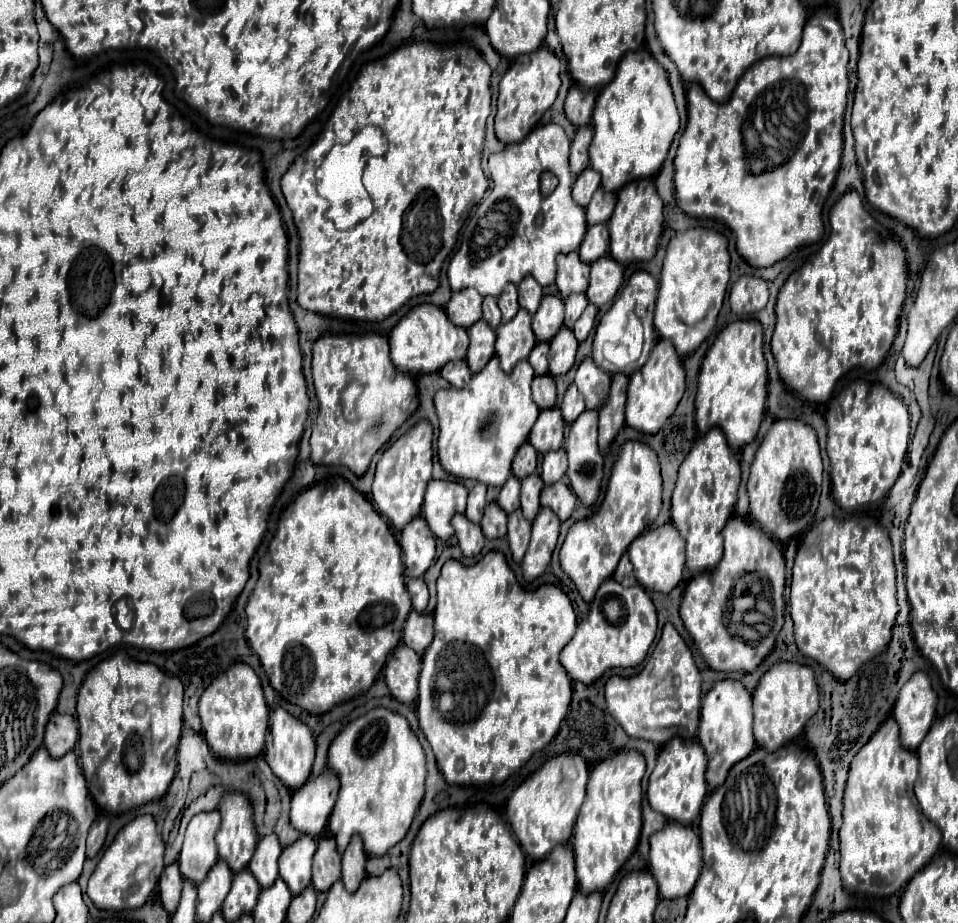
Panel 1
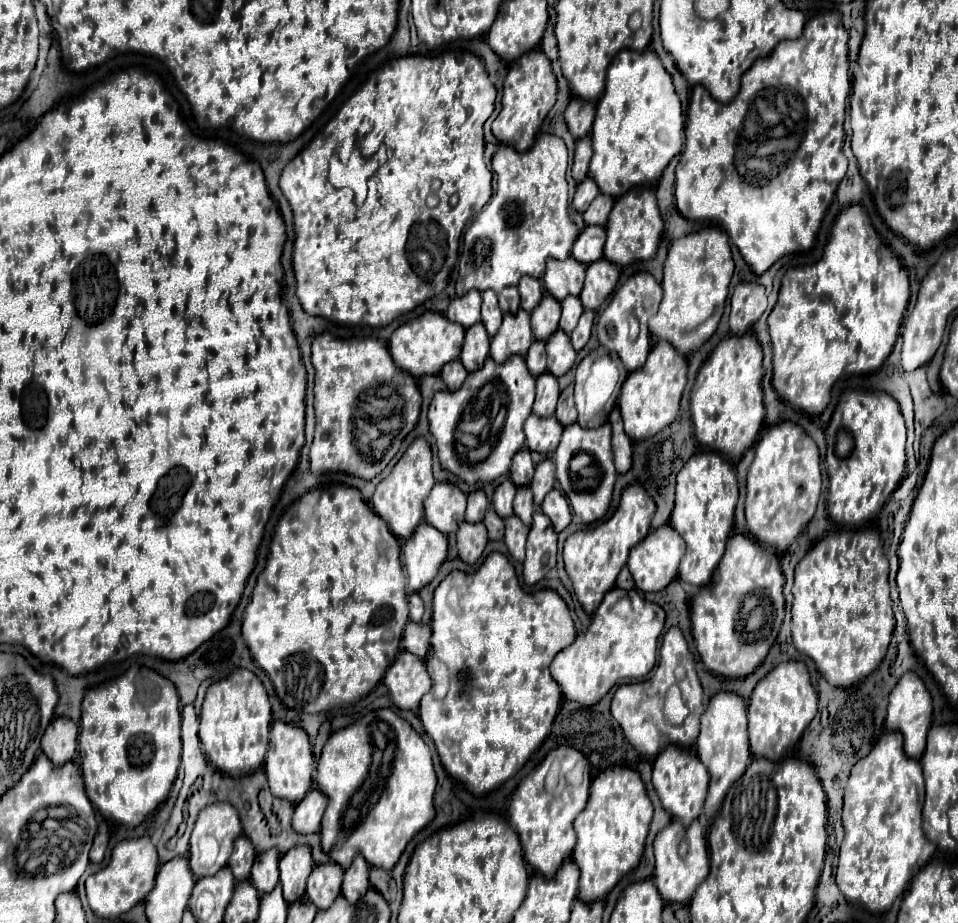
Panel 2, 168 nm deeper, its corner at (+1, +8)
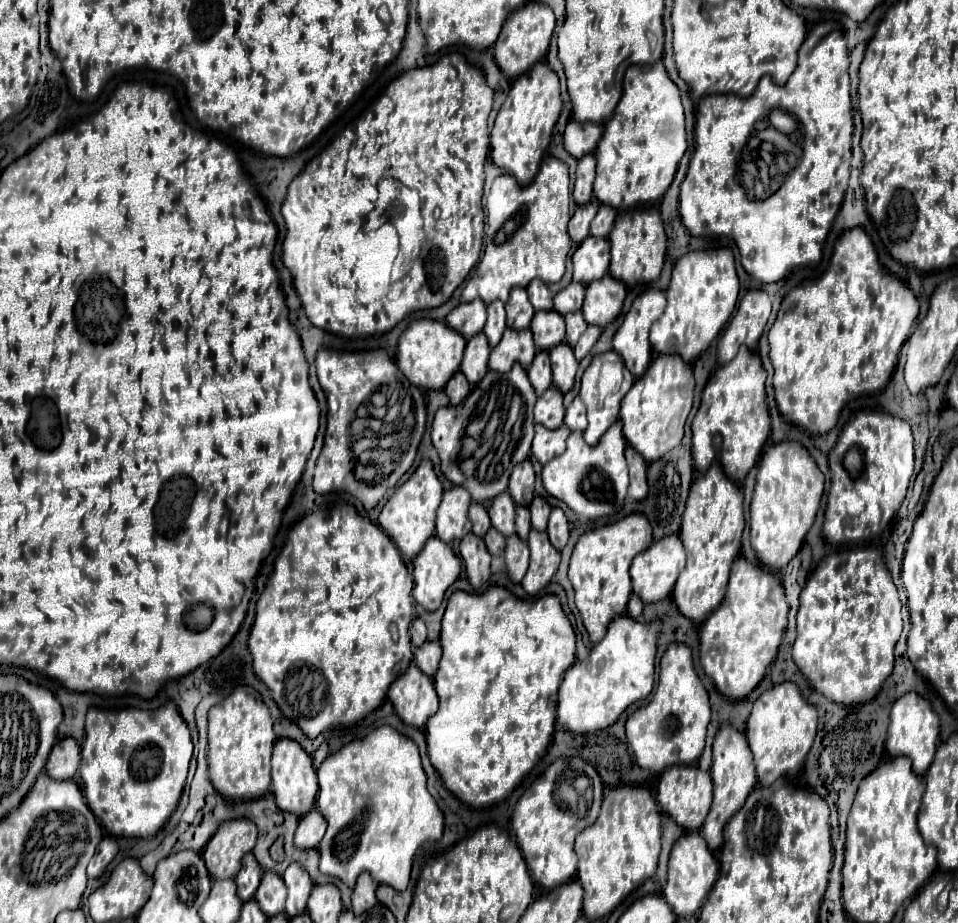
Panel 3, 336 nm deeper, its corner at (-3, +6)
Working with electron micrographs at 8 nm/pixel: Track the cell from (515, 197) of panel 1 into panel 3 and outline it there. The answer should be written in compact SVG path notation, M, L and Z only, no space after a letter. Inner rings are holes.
M546 158L540 166L540 172L536 174L534 182L530 186L518 186L512 176L500 176L494 180L490 194L486 198L486 230L484 230L484 250L474 266L470 278L466 280L466 286L462 290L462 298L466 302L472 302L474 298L484 300L486 304L494 300L508 300L508 294L514 286L528 286L530 280L538 278L546 284L558 282L564 274L566 256L570 250L570 236L566 232L570 214L570 178L568 178L568 166L556 158Z

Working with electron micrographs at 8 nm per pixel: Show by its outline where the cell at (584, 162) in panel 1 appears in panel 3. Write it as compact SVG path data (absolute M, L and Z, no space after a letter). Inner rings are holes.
M588 154L578 160L578 170L576 170L576 182L574 182L572 196L578 206L586 206L588 202L592 202L594 176L596 176L596 158Z

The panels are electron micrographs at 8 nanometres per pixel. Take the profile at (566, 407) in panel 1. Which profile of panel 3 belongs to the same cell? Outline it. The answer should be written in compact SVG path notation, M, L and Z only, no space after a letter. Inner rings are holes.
M576 396L574 398L574 402L568 406L568 410L566 410L566 416L564 416L564 424L574 432L574 430L578 430L578 432L584 432L586 430L586 426L588 426L588 422L586 422L586 406L584 406L584 402Z

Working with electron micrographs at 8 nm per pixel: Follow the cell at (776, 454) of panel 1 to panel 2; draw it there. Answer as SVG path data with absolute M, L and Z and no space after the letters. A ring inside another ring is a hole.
M790 420L764 430L748 470L746 522L752 536L778 552L786 550L814 516L820 486L820 452L812 436Z

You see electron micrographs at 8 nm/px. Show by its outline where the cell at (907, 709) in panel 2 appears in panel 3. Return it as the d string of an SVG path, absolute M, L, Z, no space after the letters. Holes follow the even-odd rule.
M908 692L900 696L890 710L890 726L888 726L888 738L886 738L888 756L892 758L908 756L912 760L914 774L924 776L924 772L932 764L936 748L938 748L938 716L932 710L930 702L916 692Z

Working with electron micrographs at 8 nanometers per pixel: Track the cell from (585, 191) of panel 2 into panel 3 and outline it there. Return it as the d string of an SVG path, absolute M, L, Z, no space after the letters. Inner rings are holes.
M590 202L588 206L578 206L576 208L574 216L568 222L568 234L570 234L570 240L574 244L580 244L584 238L588 238L590 222L596 216L596 210L598 210L596 202Z

